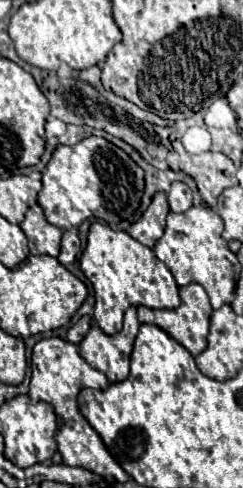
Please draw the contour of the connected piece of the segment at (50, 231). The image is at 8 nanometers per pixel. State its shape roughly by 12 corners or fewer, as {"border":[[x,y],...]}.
{"border":[[30,206],[20,224],[30,254],[58,256],[62,230],[40,206]]}

